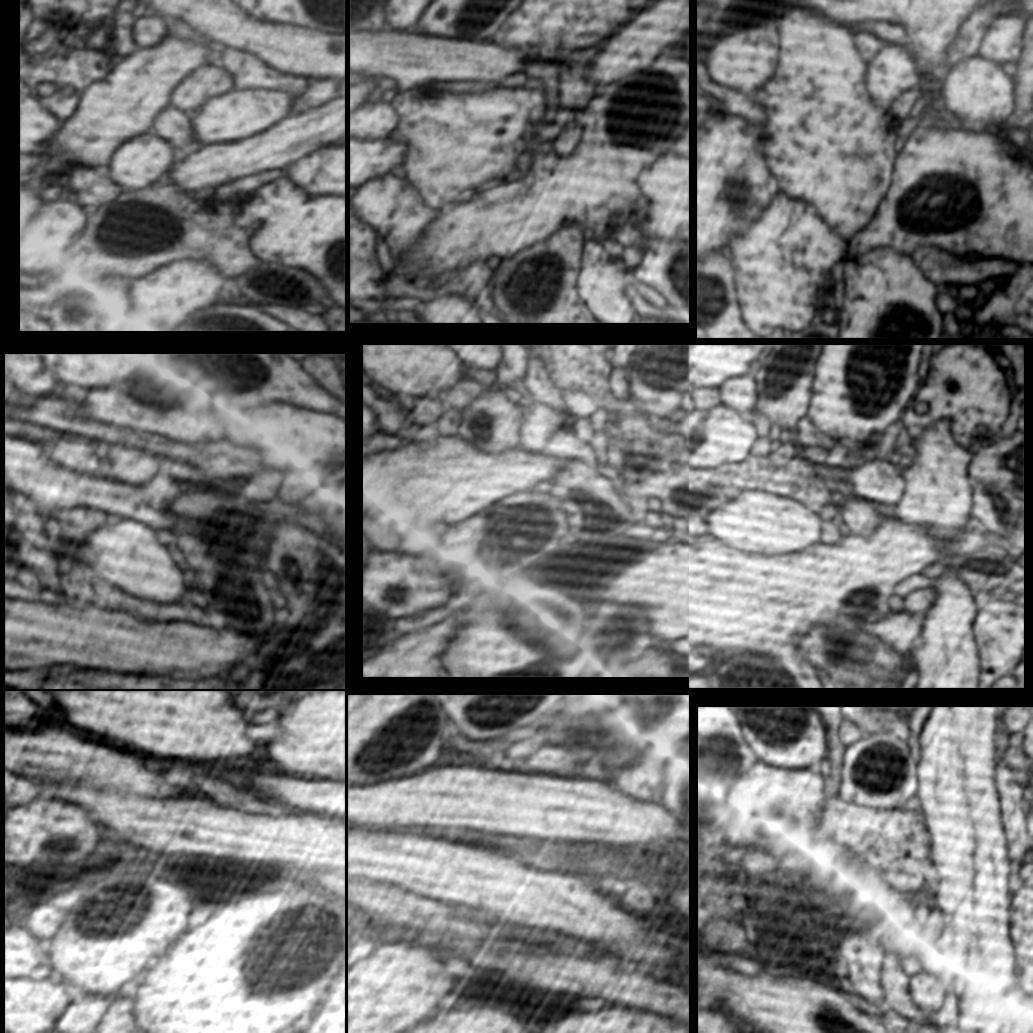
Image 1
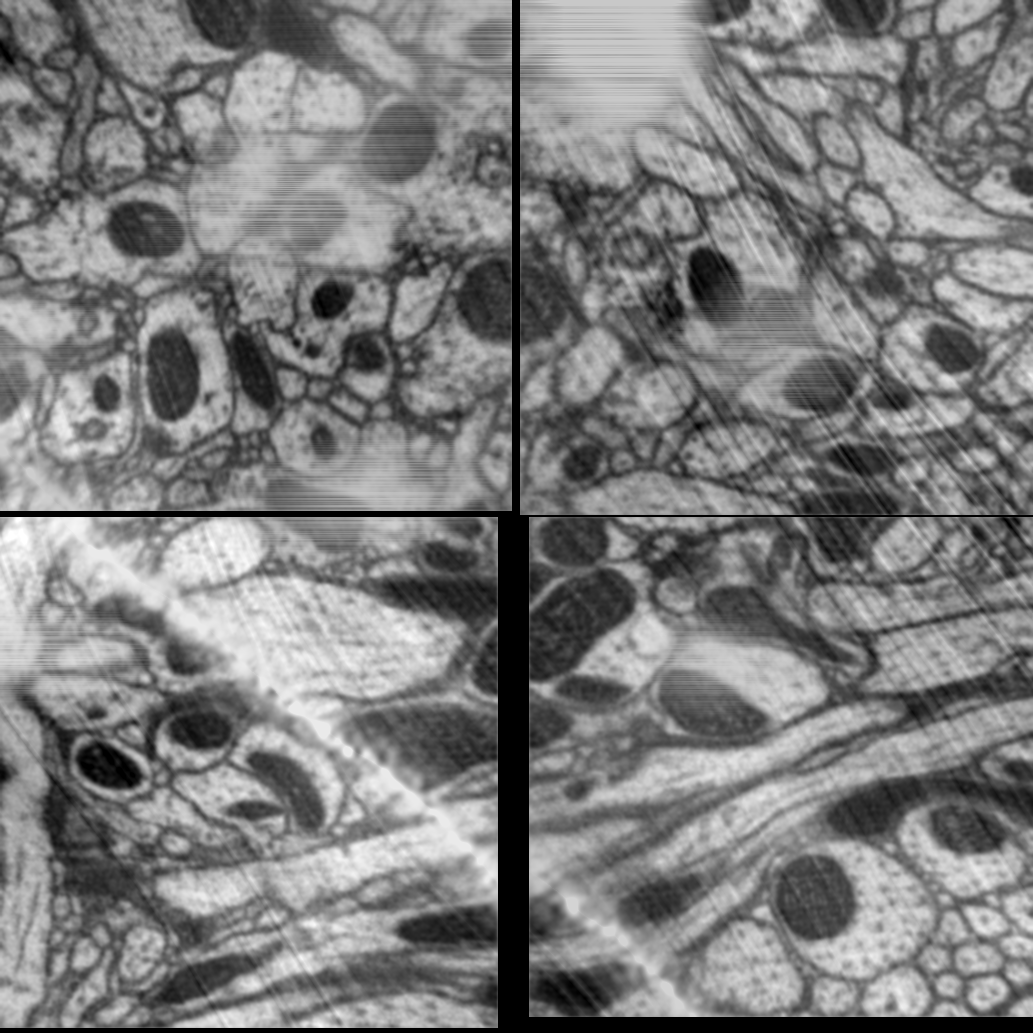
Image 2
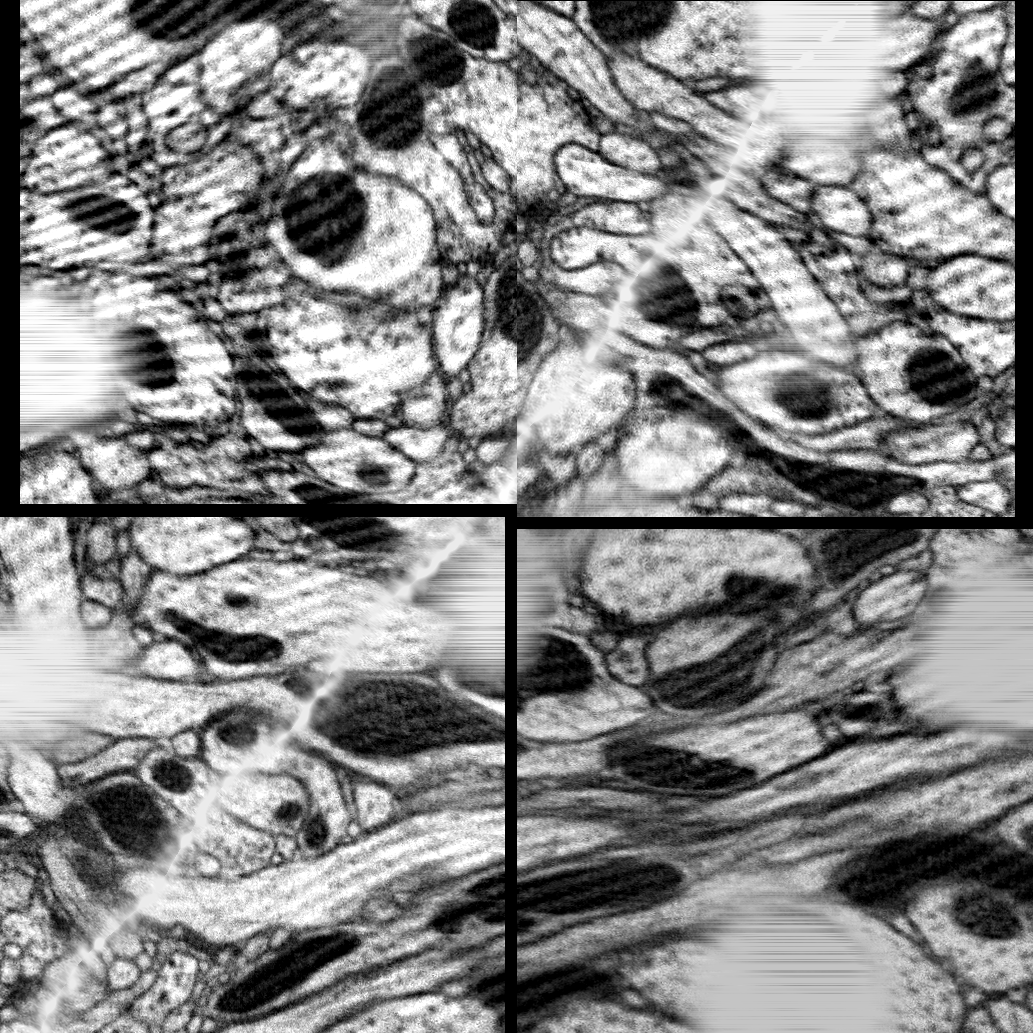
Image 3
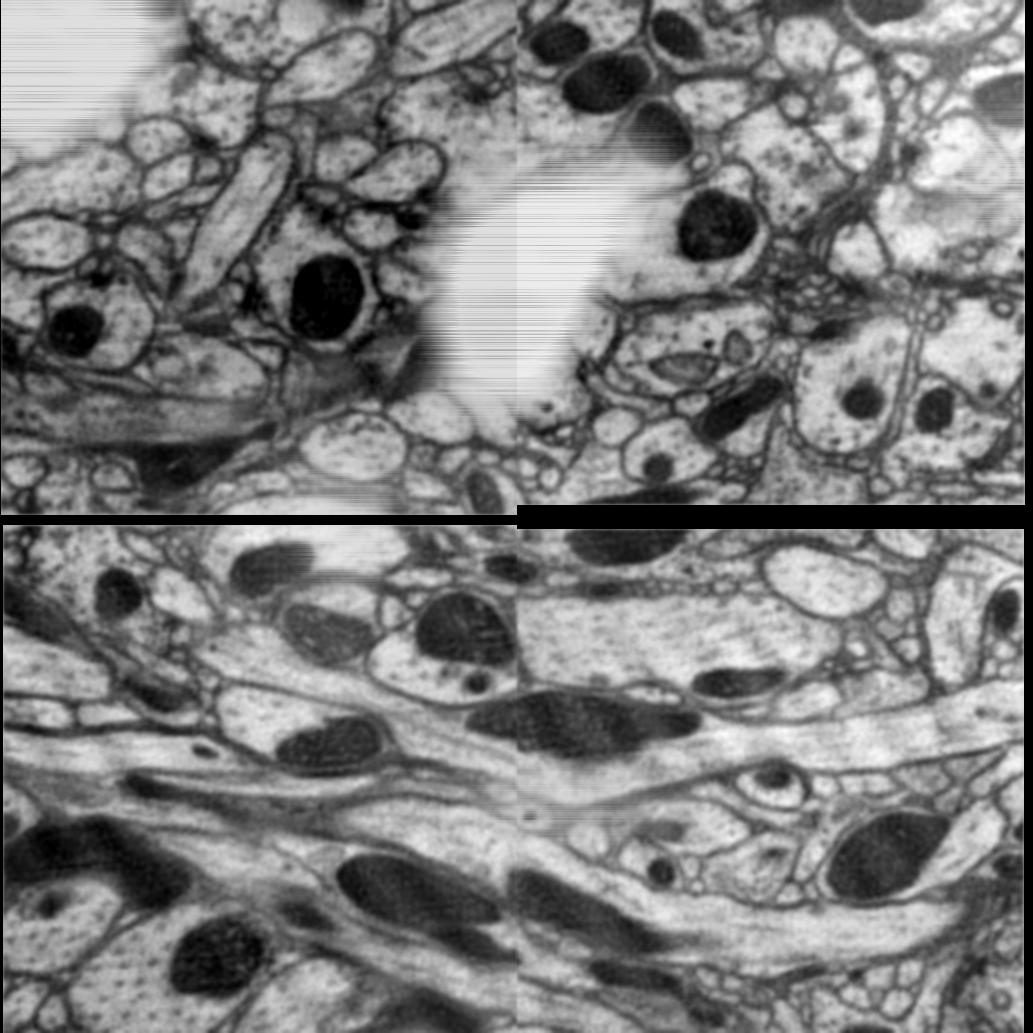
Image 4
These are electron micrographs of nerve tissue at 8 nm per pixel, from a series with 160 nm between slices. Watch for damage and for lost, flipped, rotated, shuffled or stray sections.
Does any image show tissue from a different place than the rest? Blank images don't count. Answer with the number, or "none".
none

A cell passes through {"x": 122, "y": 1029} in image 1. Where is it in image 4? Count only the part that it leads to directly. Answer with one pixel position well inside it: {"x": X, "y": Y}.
{"x": 55, "y": 1015}

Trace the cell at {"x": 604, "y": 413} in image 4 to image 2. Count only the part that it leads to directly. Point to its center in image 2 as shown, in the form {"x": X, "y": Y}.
{"x": 340, "y": 399}

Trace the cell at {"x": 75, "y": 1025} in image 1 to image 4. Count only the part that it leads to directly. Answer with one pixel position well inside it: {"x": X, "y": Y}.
{"x": 18, "y": 1009}

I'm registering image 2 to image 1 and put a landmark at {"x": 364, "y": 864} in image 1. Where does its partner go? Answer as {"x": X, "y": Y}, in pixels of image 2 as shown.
{"x": 742, "y": 824}

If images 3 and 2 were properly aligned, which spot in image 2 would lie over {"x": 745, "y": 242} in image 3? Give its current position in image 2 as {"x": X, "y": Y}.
{"x": 790, "y": 233}

